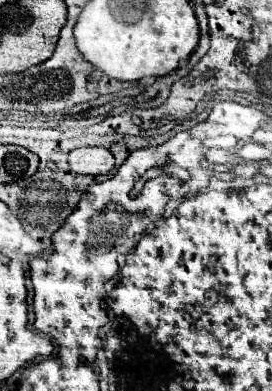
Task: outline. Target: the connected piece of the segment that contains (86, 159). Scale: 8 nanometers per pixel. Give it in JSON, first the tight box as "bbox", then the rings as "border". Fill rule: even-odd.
{"bbox":[68,148,114,174],"border":[[[78,148],[68,154],[68,166],[76,174],[108,174],[114,166],[114,156],[106,148]]]}

